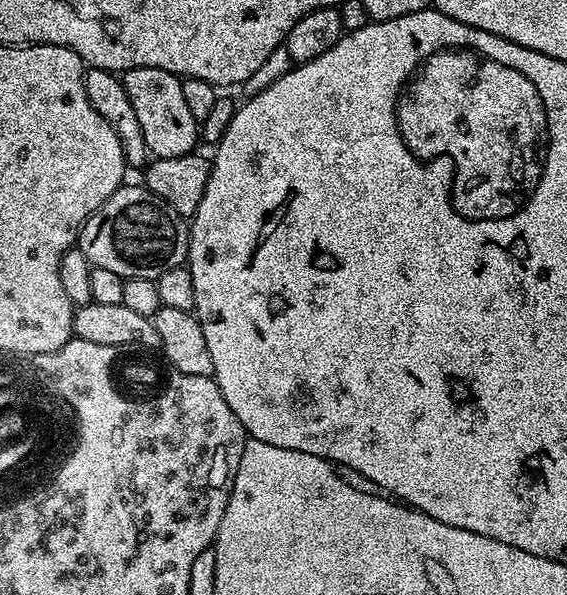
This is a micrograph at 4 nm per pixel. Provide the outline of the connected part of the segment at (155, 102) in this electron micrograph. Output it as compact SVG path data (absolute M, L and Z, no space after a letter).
M133 68L122 75L123 87L137 112L141 124L141 136L145 136L148 151L155 158L185 156L196 149L195 141L201 138L200 123L185 105L183 83L177 74L170 74L161 68Z

